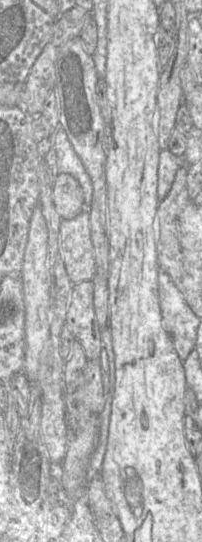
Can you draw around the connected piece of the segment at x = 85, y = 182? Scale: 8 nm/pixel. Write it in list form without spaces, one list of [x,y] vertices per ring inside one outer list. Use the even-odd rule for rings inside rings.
[[[58,128],[53,143],[57,156],[57,168],[59,173],[66,173],[73,176],[83,194],[83,209],[89,210],[93,187],[80,158],[74,151],[66,132]]]

